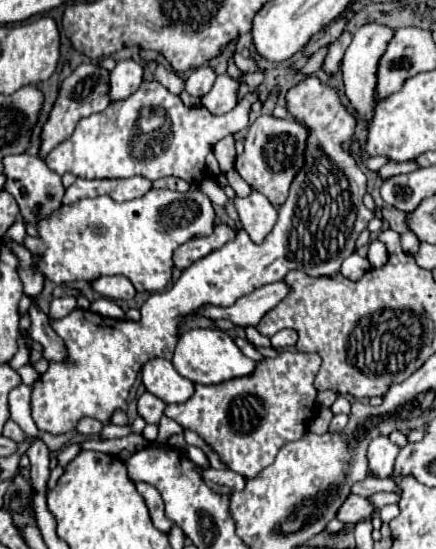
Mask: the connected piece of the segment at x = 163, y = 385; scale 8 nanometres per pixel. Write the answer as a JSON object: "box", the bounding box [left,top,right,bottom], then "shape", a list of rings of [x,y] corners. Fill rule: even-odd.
{"box":[142,358,194,404],"shape":[[[152,358],[142,366],[142,384],[166,404],[186,402],[194,394],[194,384],[182,378],[170,360]]]}

